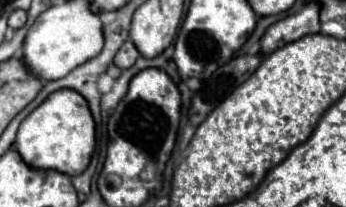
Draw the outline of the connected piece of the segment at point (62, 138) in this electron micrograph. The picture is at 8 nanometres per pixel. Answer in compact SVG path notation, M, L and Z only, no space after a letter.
M56 90L38 108L34 108L18 128L16 150L32 168L58 170L68 176L82 174L96 146L96 126L88 102L76 90Z

